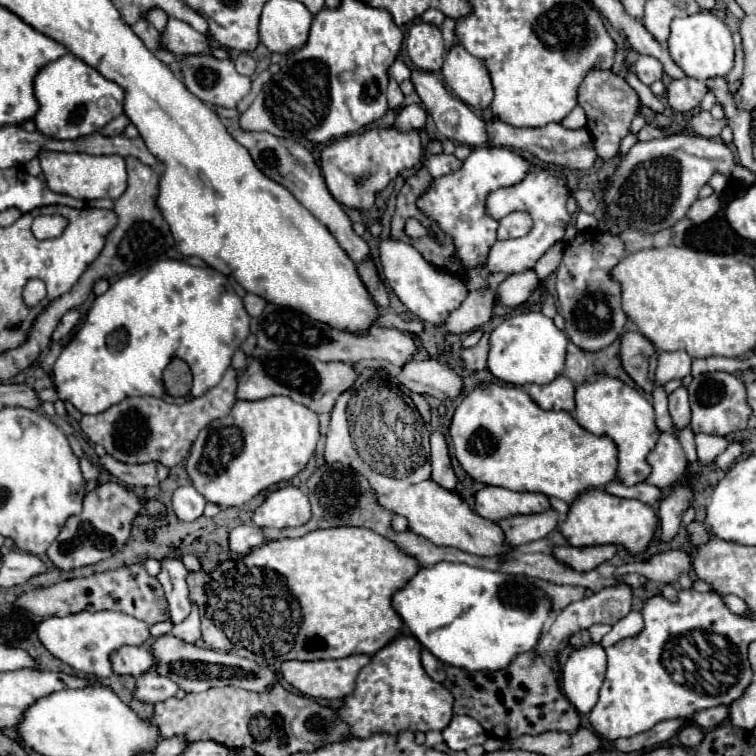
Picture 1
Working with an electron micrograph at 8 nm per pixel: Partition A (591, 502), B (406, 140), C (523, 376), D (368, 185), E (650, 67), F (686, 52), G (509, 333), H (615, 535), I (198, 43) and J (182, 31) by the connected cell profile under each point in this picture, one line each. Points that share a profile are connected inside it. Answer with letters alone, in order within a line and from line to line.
A H
B D
C G
E
F
I J

